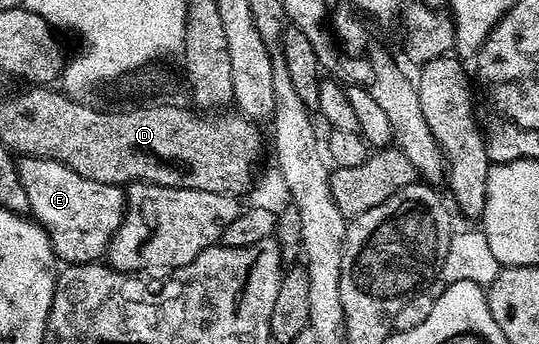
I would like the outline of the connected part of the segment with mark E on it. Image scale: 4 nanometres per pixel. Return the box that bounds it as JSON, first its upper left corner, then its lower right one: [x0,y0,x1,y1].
[19,155,124,264]

